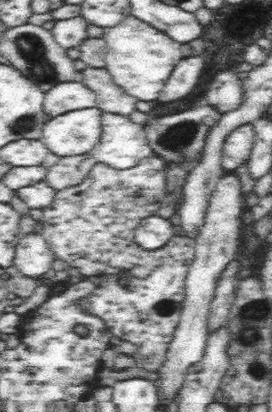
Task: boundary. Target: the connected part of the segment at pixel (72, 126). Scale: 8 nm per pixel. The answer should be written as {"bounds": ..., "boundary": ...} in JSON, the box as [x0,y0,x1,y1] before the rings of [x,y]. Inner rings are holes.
{"bounds":[40,107,102,157],"boundary":[[[90,107],[54,116],[44,124],[40,141],[60,157],[88,153],[101,137],[102,113]]]}

